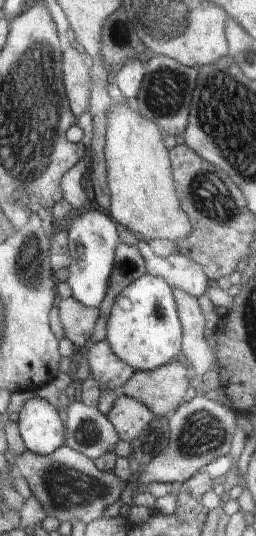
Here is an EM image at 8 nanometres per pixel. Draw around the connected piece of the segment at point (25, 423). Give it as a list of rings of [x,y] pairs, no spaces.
[[[35,394],[17,410],[21,438],[31,452],[48,455],[64,445],[61,418],[45,399]]]

